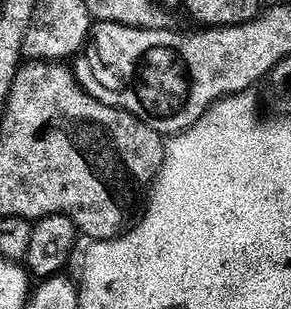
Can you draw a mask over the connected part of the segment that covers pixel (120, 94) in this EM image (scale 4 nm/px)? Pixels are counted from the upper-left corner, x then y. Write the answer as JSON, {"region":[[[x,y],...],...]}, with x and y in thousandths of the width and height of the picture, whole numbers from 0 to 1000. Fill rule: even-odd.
{"region":[[[601,139],[512,146],[512,159],[471,184],[443,262],[364,298],[375,304],[375,340],[457,366],[533,421],[546,398],[581,392],[581,405],[595,405],[601,379],[649,366],[649,353],[677,353],[677,340],[663,340],[663,314],[677,314],[677,249],[663,249],[663,210],[649,210],[649,184],[636,184],[629,152]]]}

